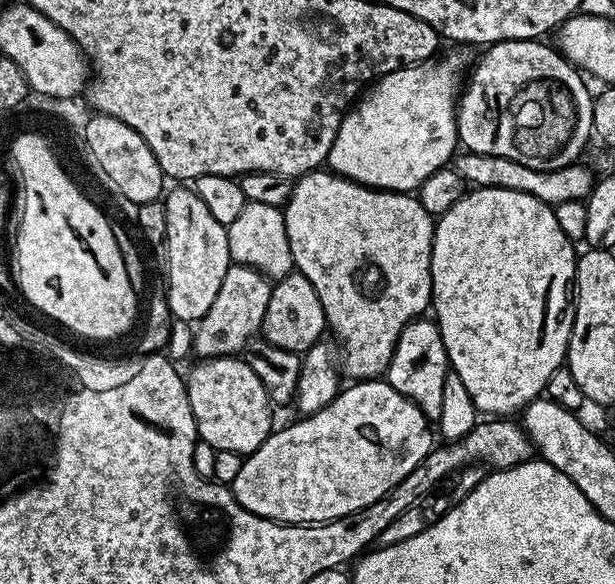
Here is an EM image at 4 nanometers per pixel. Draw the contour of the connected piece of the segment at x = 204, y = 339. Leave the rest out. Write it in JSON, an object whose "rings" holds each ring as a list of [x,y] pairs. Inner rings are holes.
{"rings":[[[232,265],[221,281],[221,289],[217,289],[213,305],[209,305],[209,313],[194,324],[194,354],[203,361],[238,356],[263,330],[272,286],[272,280],[260,271]]]}

